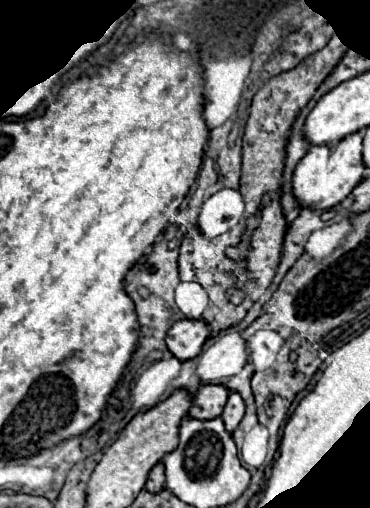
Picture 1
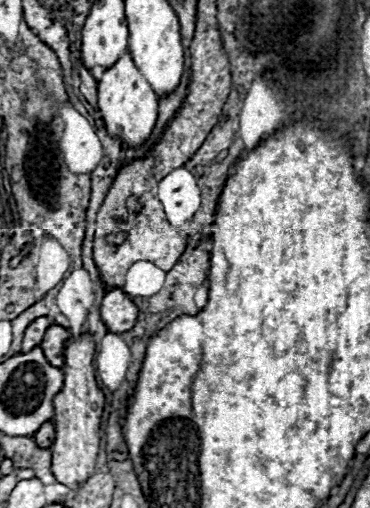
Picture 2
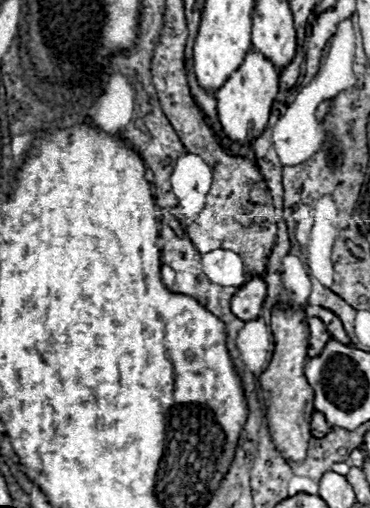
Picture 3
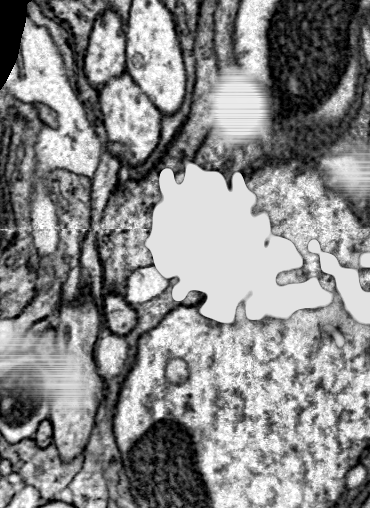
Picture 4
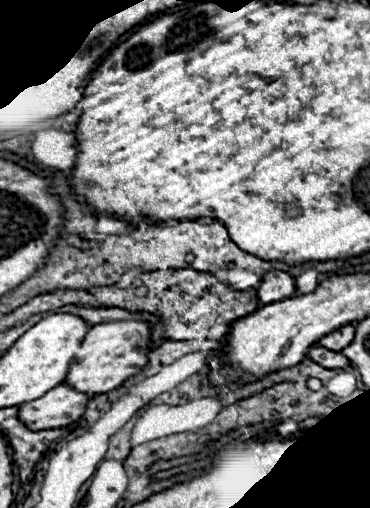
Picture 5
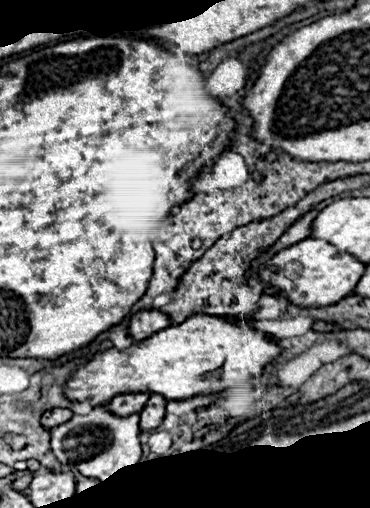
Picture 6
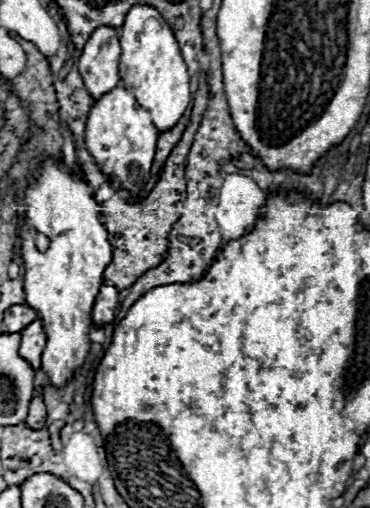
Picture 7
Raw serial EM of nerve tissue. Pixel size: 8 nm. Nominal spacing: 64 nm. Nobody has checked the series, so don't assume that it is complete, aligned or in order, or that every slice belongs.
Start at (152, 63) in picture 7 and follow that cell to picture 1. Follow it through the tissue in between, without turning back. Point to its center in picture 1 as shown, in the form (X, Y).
(356, 102)

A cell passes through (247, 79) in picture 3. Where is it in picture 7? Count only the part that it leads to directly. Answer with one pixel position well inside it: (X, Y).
(120, 135)

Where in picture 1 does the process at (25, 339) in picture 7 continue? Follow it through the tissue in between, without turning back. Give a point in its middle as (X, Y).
(209, 401)

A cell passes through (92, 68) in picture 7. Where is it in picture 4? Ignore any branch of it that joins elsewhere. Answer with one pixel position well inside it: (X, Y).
(105, 55)

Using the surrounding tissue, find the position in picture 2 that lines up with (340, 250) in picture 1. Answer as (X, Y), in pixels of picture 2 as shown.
(65, 142)

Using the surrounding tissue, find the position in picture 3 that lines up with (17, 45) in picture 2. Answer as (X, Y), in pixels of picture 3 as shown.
(361, 36)

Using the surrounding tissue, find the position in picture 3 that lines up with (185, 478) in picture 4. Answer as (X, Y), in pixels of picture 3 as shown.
(176, 462)

